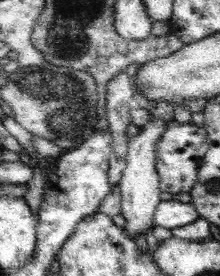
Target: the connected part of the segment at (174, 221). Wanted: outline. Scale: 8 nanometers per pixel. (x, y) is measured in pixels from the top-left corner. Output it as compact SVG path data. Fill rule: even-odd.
M175 199L160 201L154 211L153 224L172 230L186 226L199 217L193 203L181 202Z

